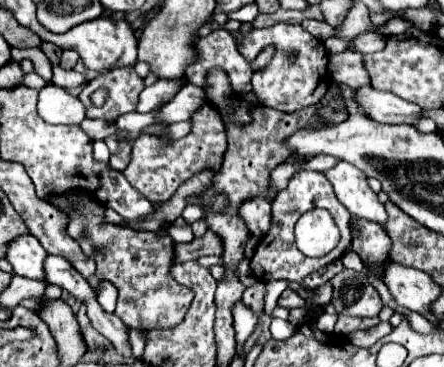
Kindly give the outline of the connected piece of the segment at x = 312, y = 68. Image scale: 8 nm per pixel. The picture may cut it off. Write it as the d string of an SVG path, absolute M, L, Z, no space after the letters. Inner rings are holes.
M275 24L263 30L251 30L249 34L243 34L237 40L239 52L243 54L243 58L247 62L253 62L257 58L257 54L267 48L273 46L275 54L271 58L271 62L263 68L253 72L253 92L257 94L259 102L263 106L281 110L281 112L295 112L307 106L313 106L317 102L321 102L321 98L325 93L330 83L327 79L319 75L319 62L325 62L325 48L319 44L317 38L313 38L307 30L303 30L299 24ZM287 50L295 50L295 60L291 60L287 56Z

